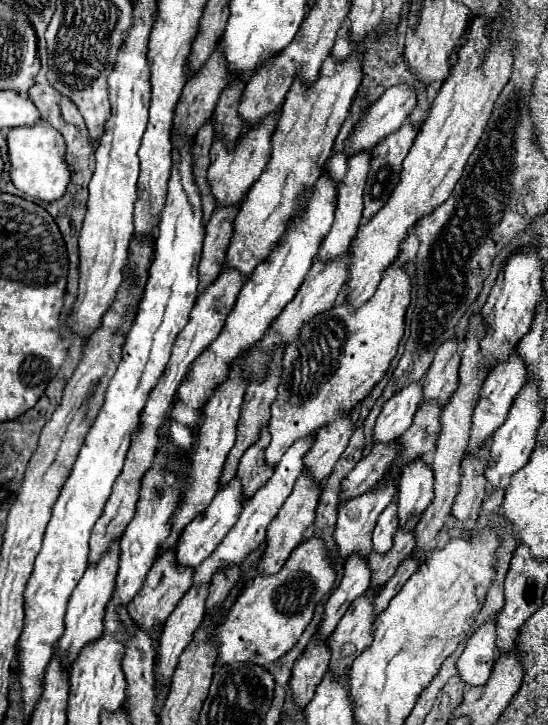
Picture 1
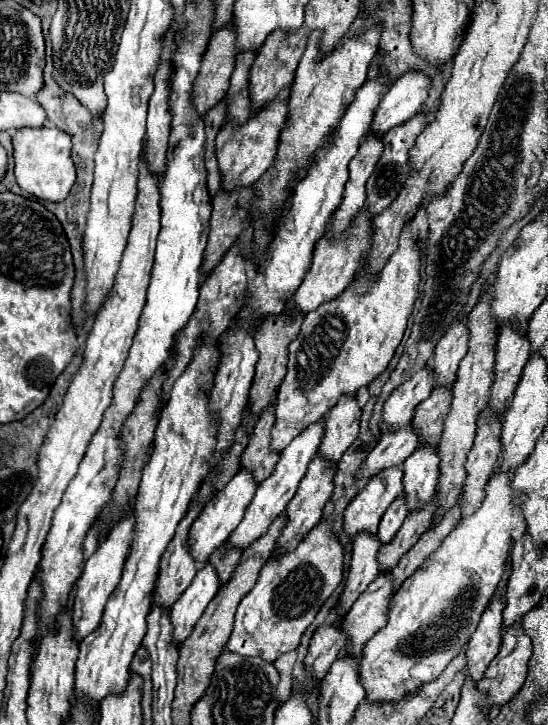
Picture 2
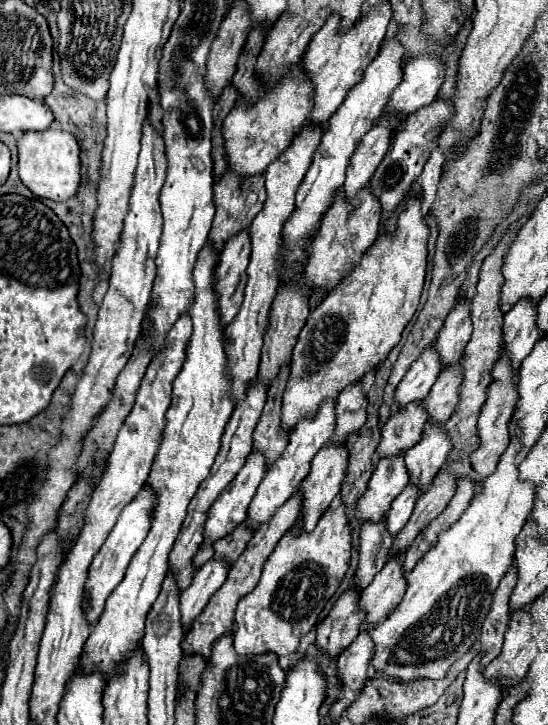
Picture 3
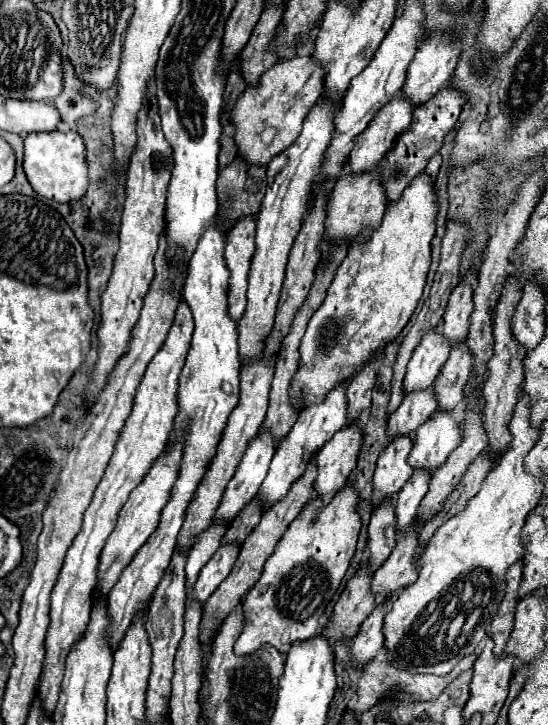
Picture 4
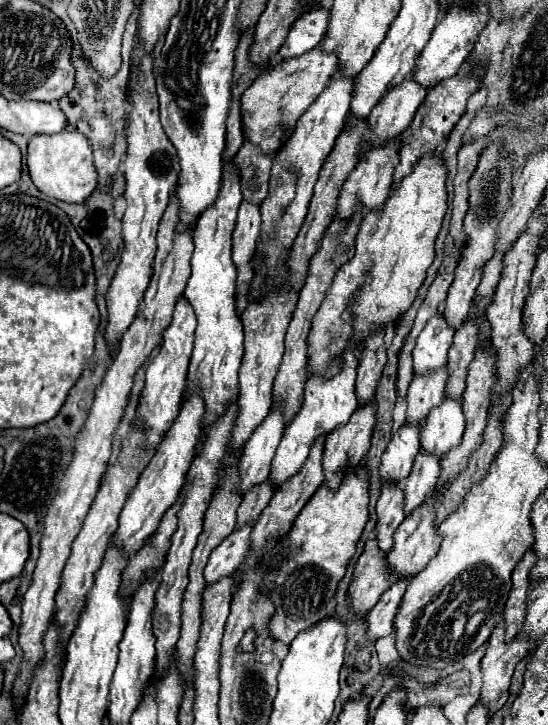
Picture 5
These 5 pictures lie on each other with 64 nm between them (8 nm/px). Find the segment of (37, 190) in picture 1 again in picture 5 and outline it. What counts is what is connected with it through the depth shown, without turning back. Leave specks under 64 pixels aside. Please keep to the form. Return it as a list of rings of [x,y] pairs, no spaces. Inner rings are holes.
[[[60,132],[60,134],[40,134],[28,144],[28,170],[32,182],[46,196],[64,202],[84,202],[98,186],[98,172],[92,160],[92,146],[84,134]]]

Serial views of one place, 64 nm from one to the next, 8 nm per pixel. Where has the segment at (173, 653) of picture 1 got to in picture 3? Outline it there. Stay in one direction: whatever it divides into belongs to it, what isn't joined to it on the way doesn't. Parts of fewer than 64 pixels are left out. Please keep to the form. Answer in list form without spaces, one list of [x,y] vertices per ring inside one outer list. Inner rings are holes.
[[[212,558],[200,570],[196,570],[192,584],[182,592],[182,598],[180,598],[184,628],[188,628],[194,622],[194,618],[208,604],[210,596],[222,586],[222,582],[228,576],[228,570],[230,570],[230,564],[226,558]]]

